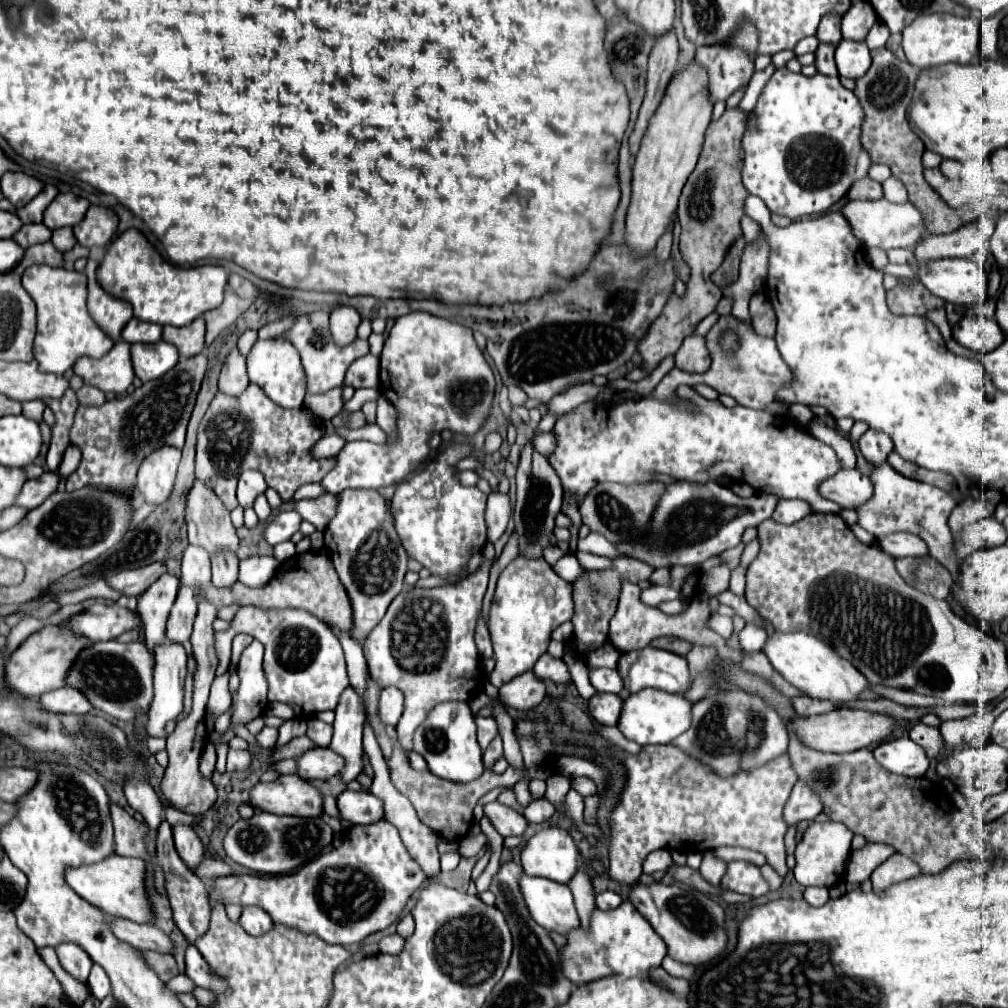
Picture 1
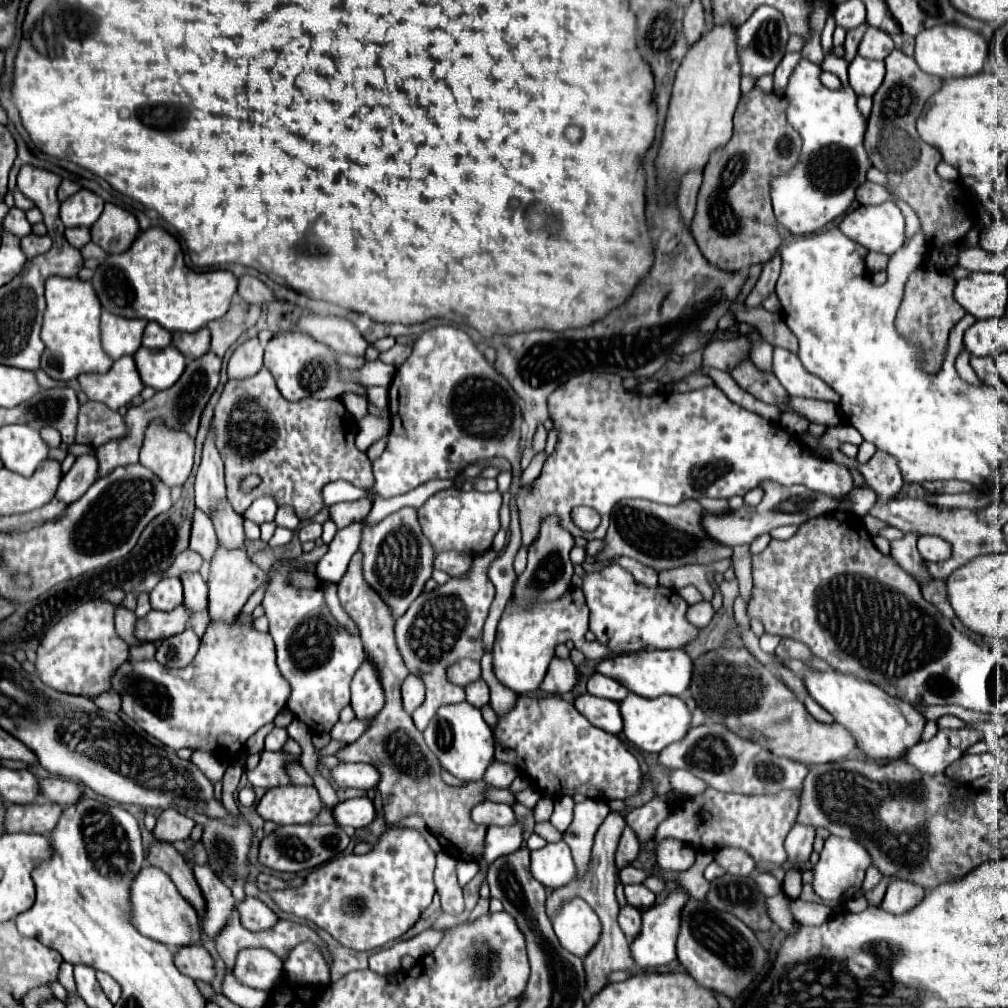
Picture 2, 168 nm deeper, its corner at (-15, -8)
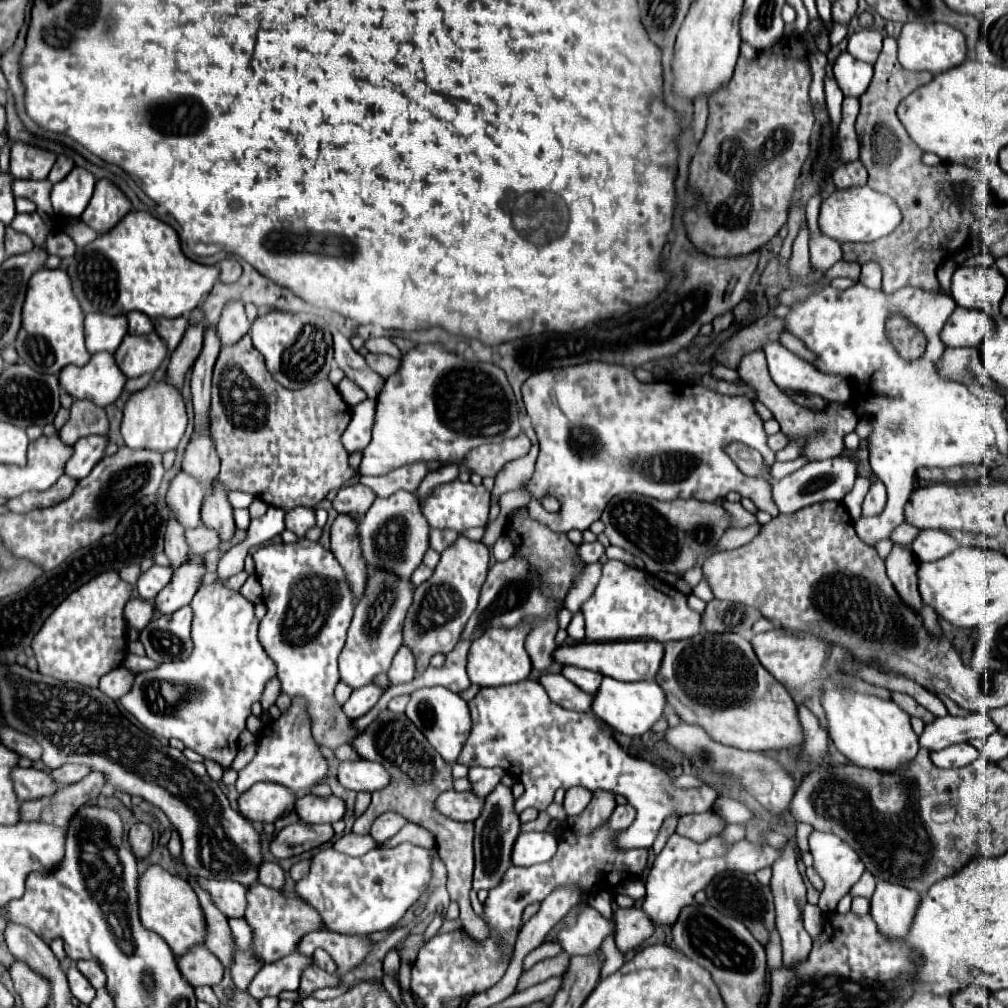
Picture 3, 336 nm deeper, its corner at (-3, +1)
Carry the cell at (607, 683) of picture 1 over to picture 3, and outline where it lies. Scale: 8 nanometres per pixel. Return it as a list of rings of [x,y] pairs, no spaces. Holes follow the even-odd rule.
[[[563,666],[561,674],[587,694],[595,694],[599,690],[601,680],[603,680],[603,676],[599,672],[589,672],[589,670],[575,668],[575,666]]]

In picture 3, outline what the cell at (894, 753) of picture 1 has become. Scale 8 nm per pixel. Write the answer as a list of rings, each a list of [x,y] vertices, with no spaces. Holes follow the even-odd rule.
[[[971,714],[971,716],[943,716],[935,718],[931,724],[925,726],[923,734],[919,736],[919,746],[933,750],[943,750],[953,744],[961,744],[973,738],[987,740],[997,726],[993,724],[989,714]]]

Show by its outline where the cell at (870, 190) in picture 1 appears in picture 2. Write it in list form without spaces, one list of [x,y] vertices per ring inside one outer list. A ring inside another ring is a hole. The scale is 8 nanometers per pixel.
[[[865,181],[863,185],[859,185],[855,195],[857,195],[857,201],[861,205],[879,205],[879,203],[891,199],[889,191],[883,185],[877,185],[877,183],[871,183],[871,181]]]

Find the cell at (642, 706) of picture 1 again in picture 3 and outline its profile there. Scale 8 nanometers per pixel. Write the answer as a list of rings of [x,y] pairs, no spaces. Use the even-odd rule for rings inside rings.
[[[603,678],[591,710],[599,718],[603,718],[615,732],[627,736],[641,736],[649,732],[649,728],[663,716],[665,706],[667,698],[657,682],[619,682],[615,678]]]

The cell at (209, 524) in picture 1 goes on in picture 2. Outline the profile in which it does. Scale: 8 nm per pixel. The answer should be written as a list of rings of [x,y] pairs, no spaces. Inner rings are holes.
[[[209,427],[201,465],[195,477],[195,503],[211,517],[211,503],[225,495],[225,481],[223,481],[223,459],[215,447],[215,431]]]

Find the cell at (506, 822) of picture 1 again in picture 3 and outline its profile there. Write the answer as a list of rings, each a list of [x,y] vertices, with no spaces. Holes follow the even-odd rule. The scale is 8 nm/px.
[[[457,790],[443,792],[435,802],[441,814],[459,822],[477,820],[479,812],[483,812],[483,804],[485,804],[485,798],[479,798],[473,792],[457,792]]]

